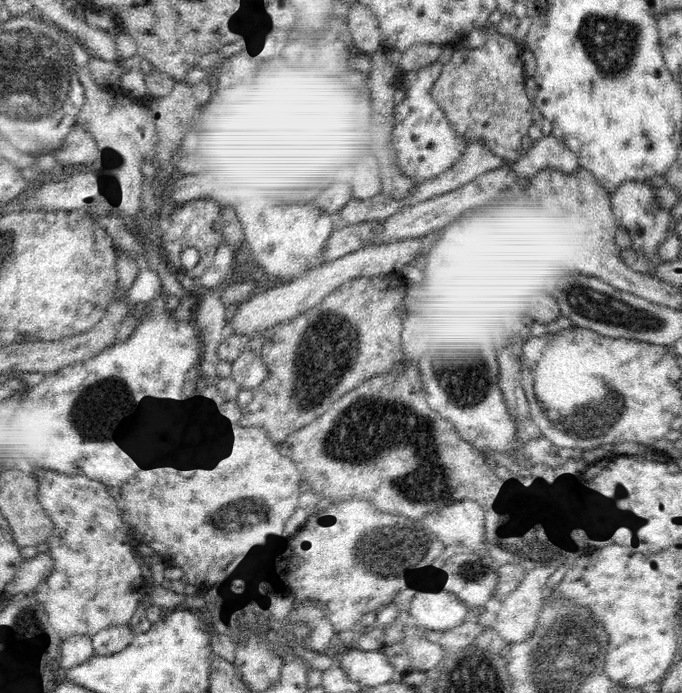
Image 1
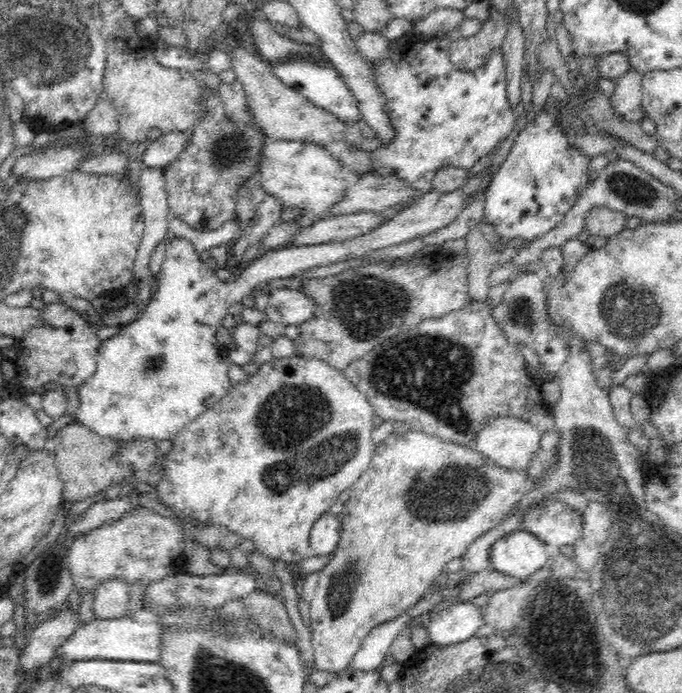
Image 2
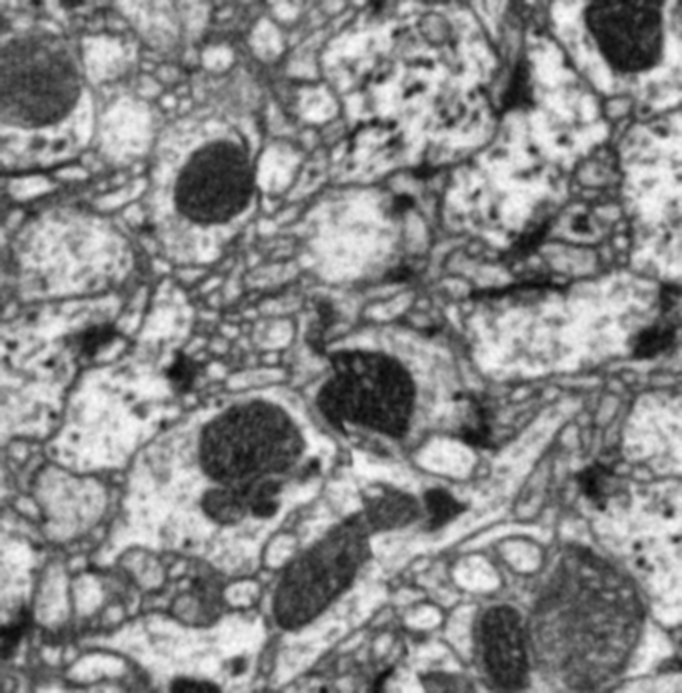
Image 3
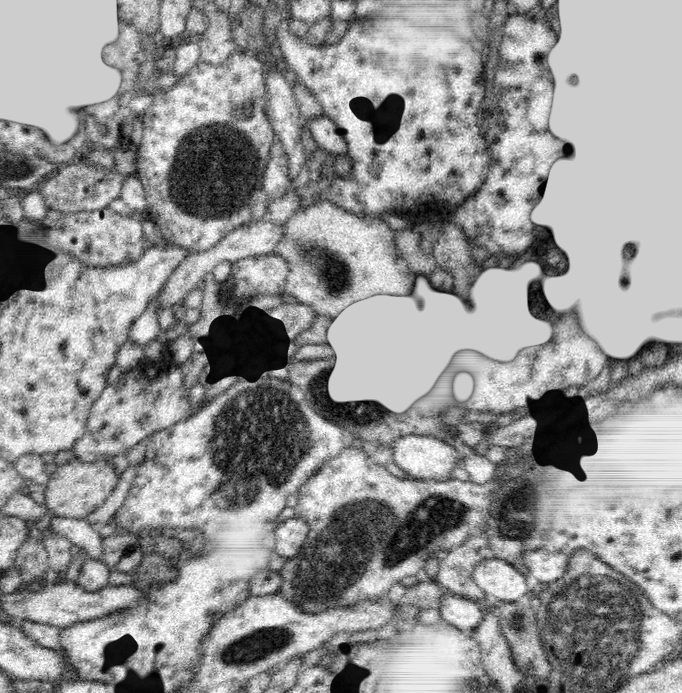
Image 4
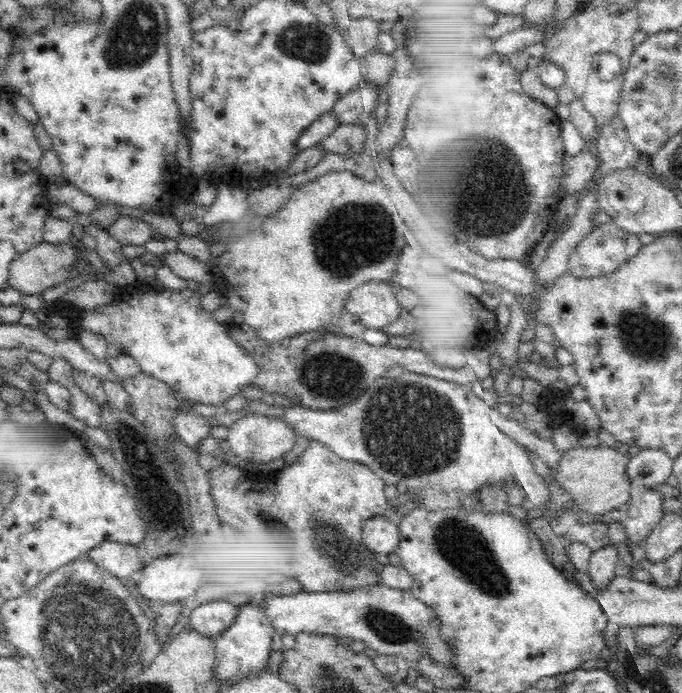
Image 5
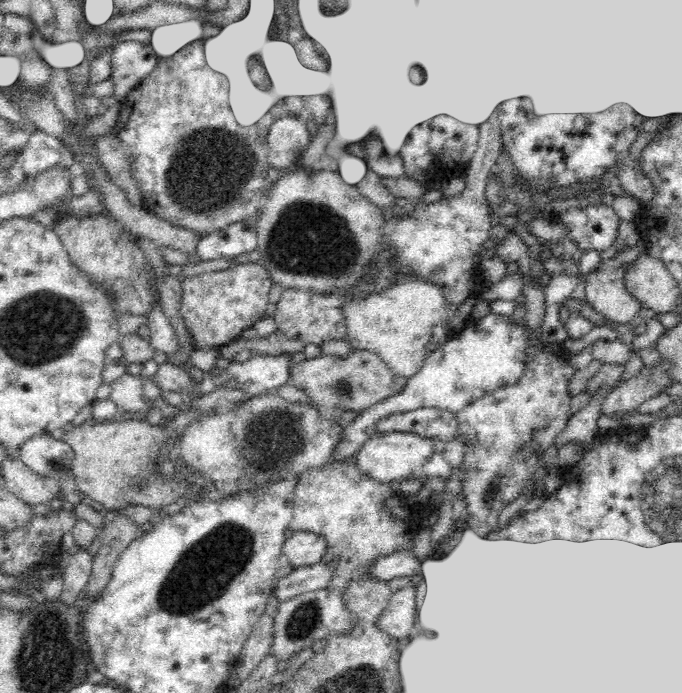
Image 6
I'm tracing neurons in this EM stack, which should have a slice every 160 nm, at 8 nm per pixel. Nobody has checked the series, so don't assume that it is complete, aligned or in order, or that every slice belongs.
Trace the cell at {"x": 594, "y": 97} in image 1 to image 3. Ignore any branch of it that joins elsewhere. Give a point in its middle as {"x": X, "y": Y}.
{"x": 617, "y": 22}

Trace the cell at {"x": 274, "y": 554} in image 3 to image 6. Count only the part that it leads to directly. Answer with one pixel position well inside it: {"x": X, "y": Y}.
{"x": 303, "y": 549}

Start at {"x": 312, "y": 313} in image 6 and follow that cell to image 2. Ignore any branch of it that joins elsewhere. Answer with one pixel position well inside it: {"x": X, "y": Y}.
{"x": 290, "y": 307}

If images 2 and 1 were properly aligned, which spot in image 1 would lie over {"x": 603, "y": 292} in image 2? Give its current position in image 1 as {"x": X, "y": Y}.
{"x": 547, "y": 379}

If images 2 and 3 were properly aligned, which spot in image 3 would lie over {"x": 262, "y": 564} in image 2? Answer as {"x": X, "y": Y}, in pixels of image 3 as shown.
{"x": 216, "y": 584}

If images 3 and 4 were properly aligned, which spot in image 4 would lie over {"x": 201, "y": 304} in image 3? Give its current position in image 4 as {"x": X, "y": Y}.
{"x": 207, "y": 293}

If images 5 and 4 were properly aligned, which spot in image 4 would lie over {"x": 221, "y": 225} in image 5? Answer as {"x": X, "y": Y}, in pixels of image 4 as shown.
{"x": 448, "y": 258}

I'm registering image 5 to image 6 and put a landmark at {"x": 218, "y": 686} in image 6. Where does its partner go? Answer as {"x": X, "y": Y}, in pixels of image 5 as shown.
{"x": 457, "y": 672}

